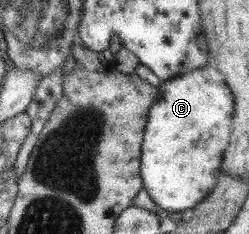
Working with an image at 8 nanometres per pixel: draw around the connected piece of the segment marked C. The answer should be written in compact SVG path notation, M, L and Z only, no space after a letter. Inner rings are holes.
M209 64L161 84L162 98L150 106L146 142L142 142L142 182L156 208L187 214L217 184L216 172L230 136L232 94L221 72Z

